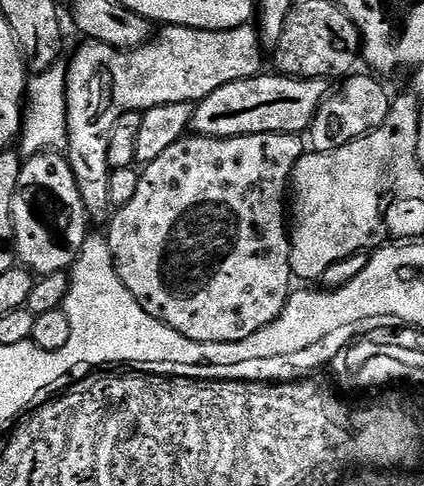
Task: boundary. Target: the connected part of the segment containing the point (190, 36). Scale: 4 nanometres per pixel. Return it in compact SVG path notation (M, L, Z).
M254 26L235 27L232 31L202 31L192 27L168 27L158 32L151 42L136 51L118 51L104 43L84 42L84 47L69 62L67 70L67 146L65 158L71 162L81 197L87 206L87 214L92 220L106 220L112 214L111 166L109 165L109 141L121 113L148 111L157 105L170 103L198 103L209 97L213 89L229 85L229 81L249 79L264 70L263 54L265 48Z

